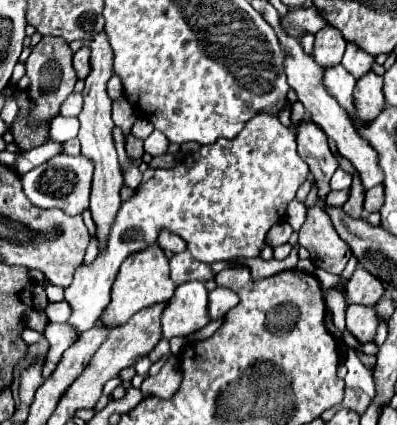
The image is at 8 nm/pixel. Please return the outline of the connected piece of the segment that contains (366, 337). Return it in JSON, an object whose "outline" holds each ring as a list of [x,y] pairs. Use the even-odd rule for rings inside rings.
{"outline":[[[346,304],[346,328],[358,342],[362,344],[372,342],[376,334],[376,326],[378,326],[378,318],[374,308]]]}

